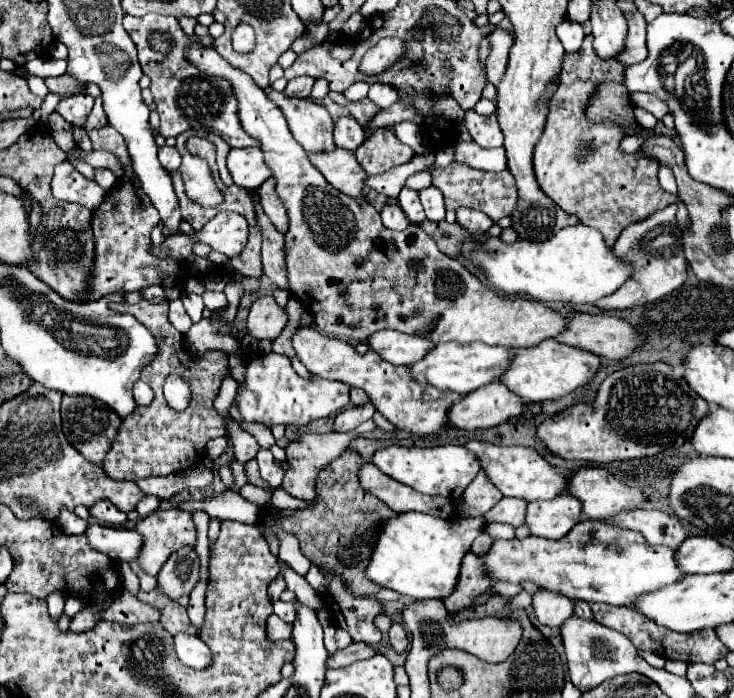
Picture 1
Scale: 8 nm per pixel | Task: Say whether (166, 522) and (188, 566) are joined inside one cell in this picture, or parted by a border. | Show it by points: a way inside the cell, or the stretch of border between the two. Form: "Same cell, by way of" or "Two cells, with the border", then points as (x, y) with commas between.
Two cells, with the border (157, 576), (166, 560), (173, 553), (184, 549), (186, 546), (195, 549)

